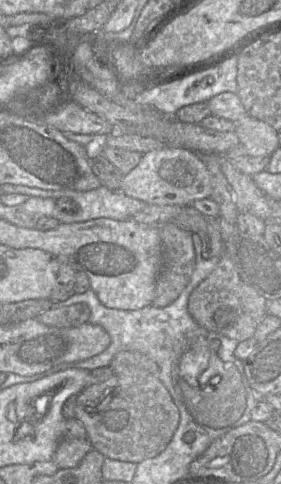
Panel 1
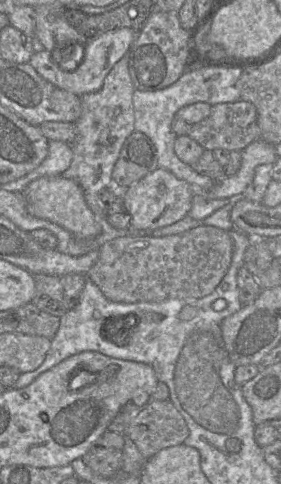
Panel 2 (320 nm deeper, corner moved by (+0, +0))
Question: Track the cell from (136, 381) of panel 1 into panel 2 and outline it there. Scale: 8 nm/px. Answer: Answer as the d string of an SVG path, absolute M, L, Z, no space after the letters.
M150 400L125 430L147 460L167 447L182 444L189 428L181 413L169 400Z

